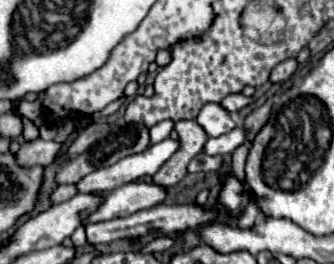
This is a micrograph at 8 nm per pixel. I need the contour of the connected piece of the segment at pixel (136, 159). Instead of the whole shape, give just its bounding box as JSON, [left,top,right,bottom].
[76,139,178,193]

